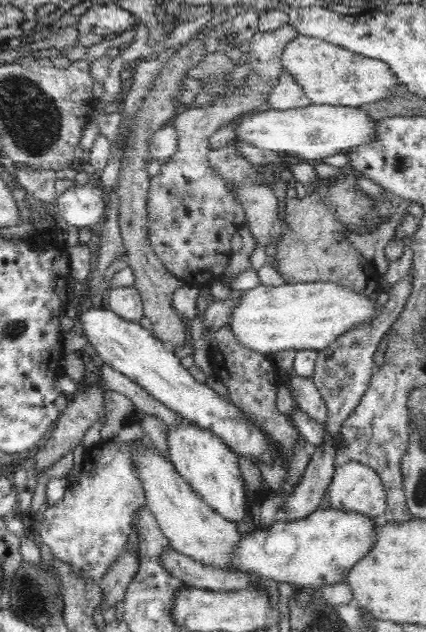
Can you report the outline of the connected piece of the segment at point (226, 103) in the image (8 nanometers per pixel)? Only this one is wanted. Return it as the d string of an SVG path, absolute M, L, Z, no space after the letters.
M290 25L280 26L271 32L257 32L248 53L252 72L243 82L243 86L232 95L218 98L213 103L204 106L189 106L180 108L175 117L170 120L174 130L179 135L178 151L166 161L160 172L151 177L147 195L147 226L150 245L164 267L184 284L194 287L209 286L213 281L221 280L225 267L228 265L233 251L232 236L247 221L244 208L232 192L232 184L216 174L210 167L208 155L211 148L209 140L217 129L233 121L238 115L253 111L267 102L267 99L277 84L282 71L282 53L285 45L298 35Z

